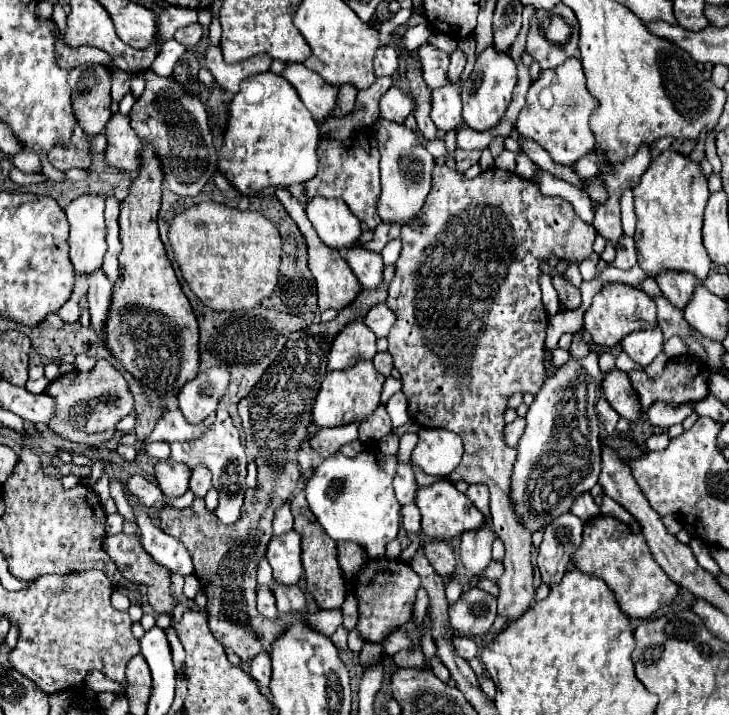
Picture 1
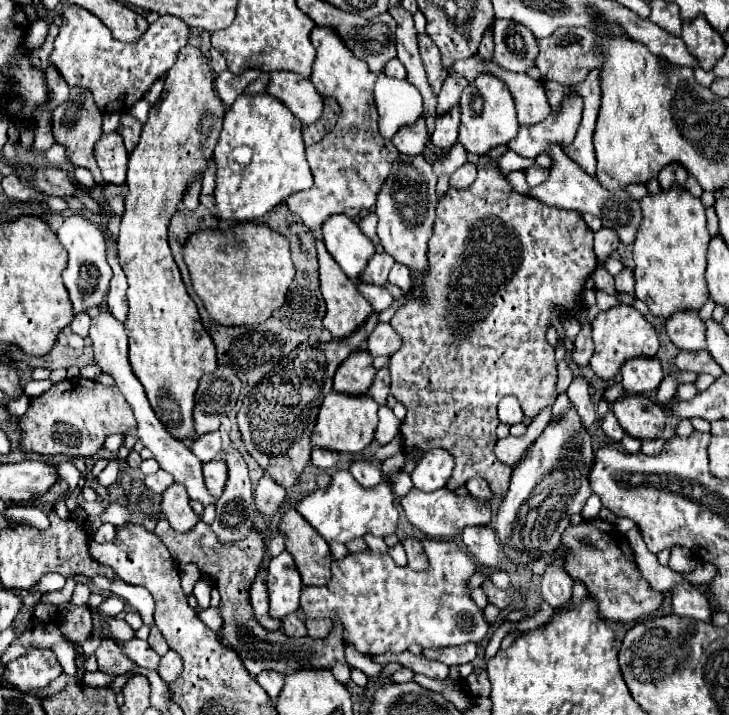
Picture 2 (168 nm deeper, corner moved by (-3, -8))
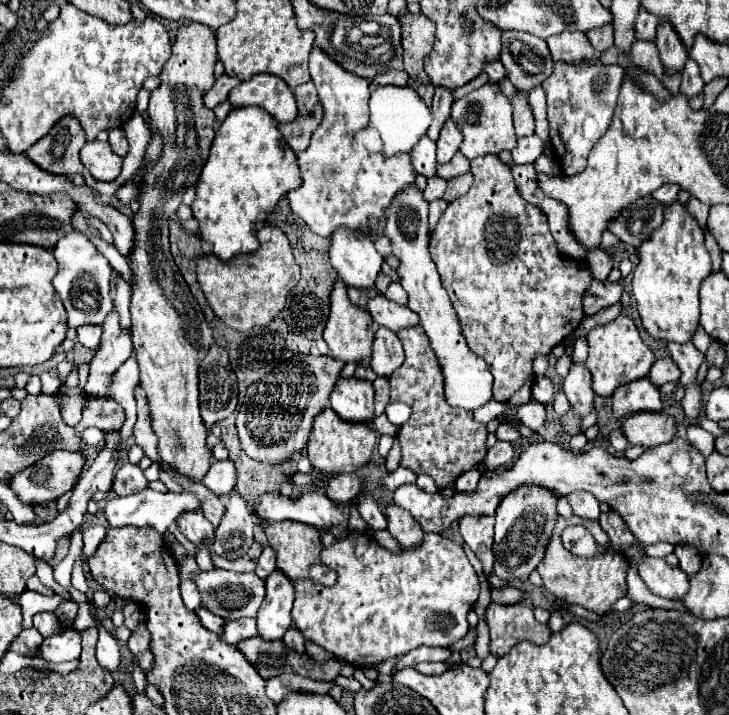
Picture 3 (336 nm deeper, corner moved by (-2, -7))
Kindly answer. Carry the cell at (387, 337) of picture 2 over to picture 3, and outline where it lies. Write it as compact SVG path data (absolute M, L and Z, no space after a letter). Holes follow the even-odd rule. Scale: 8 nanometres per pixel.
M379 327L375 333L371 357L369 357L371 369L377 375L389 377L403 363L403 359L405 359L405 355L403 355L403 345L401 345L399 337L391 329Z

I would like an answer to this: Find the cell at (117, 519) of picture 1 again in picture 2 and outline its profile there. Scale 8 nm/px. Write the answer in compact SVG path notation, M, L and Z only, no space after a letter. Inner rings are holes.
M102 524L94 536L96 542L112 542L114 540L114 534L116 534L116 528L112 524Z

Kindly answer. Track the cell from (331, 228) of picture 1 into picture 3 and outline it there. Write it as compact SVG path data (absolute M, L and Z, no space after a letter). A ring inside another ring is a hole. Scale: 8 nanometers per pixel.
M339 227L331 235L329 259L345 285L359 289L375 287L375 279L383 263L383 257L371 241L347 227Z

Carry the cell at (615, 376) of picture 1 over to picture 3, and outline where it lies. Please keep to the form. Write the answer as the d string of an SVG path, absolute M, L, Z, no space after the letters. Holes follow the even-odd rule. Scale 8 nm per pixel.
M637 411L621 419L621 431L631 445L653 447L675 437L675 419L663 411Z

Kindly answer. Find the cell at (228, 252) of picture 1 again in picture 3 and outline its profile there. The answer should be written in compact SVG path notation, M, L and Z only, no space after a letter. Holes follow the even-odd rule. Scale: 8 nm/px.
M275 225L257 227L261 265L257 263L257 253L247 255L247 259L233 257L233 261L221 261L215 255L197 257L197 281L205 293L213 313L231 329L249 331L253 327L267 325L278 315L287 303L287 291L291 291L299 281L299 265L293 259L287 235Z

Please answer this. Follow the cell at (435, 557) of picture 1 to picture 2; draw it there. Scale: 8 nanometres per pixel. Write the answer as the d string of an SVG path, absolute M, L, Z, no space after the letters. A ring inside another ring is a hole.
M424 538L424 548L430 564L424 572L400 568L388 554L372 550L350 552L346 558L334 560L330 584L302 588L300 608L304 616L340 620L344 642L366 656L404 652L410 644L444 648L480 642L490 626L482 610L470 600L468 582L476 572L474 559L454 542L436 538Z

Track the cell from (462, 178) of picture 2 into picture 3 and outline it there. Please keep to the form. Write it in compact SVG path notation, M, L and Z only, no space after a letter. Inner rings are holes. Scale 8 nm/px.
M465 173L465 175L453 177L453 179L449 181L449 185L447 185L447 191L445 191L443 199L445 199L445 201L453 201L453 199L465 195L465 193L469 191L471 183L473 183L473 175L471 175L471 173Z

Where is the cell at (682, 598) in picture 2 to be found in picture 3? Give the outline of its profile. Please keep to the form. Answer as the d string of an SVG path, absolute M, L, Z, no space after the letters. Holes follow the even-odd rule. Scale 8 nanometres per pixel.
M647 557L639 561L639 575L647 587L663 599L681 601L689 591L689 577L679 567L665 565L663 559Z

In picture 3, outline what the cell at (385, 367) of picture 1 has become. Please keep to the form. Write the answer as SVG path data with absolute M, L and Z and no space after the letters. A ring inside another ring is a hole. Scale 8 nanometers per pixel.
M377 377L373 381L375 387L375 417L381 415L389 403L389 379L387 377Z

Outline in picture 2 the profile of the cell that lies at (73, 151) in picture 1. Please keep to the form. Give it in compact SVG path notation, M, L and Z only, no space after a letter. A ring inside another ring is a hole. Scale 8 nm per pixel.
M54 144L48 152L44 152L44 156L46 156L46 160L48 160L50 166L64 168L68 164L68 154L66 154L64 146L60 146L60 144Z

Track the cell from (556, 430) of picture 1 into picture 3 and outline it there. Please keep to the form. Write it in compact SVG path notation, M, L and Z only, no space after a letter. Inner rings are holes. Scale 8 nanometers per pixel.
M523 485L503 497L495 511L495 567L493 573L503 581L527 579L529 573L543 559L551 541L553 527L557 523L557 501L559 497L539 485Z

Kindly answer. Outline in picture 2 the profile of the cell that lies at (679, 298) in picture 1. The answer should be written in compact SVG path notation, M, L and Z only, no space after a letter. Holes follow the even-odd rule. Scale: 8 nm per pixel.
M696 310L676 312L666 320L666 334L672 344L682 352L698 352L706 350L704 344L704 324L698 318Z

